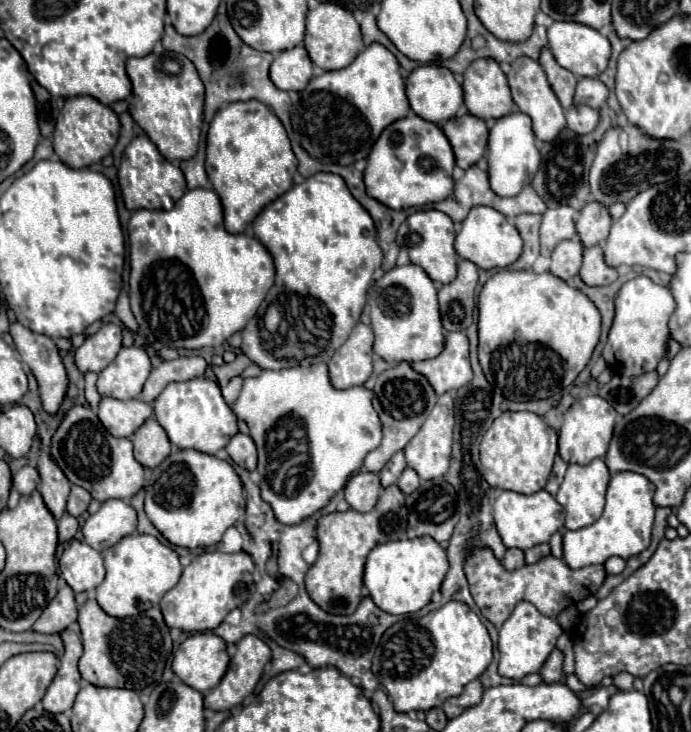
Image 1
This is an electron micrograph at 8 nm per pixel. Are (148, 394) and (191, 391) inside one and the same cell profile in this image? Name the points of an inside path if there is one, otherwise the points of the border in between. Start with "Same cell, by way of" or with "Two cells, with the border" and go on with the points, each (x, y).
Two cells, with the border (152, 404), (169, 383), (187, 382), (191, 381), (191, 379), (204, 378), (206, 376)

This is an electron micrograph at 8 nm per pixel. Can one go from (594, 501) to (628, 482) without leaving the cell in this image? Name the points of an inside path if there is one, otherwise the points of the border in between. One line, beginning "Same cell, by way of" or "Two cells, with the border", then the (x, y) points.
Two cells, with the border (563, 530), (582, 529), (587, 527), (587, 525), (592, 525), (599, 519), (605, 508), (607, 487), (609, 486), (609, 481), (611, 481), (612, 474)

